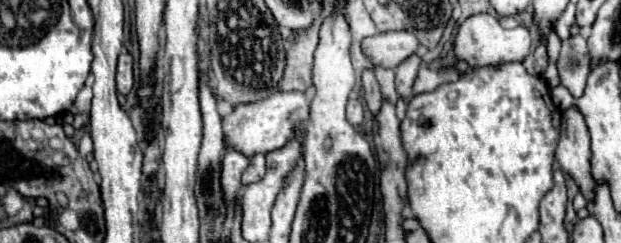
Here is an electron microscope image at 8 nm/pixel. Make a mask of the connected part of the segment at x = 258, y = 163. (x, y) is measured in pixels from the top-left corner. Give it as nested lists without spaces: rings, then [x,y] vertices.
[[[255,154],[255,156],[251,158],[249,168],[243,172],[241,184],[247,186],[247,184],[251,184],[251,182],[257,182],[257,180],[263,178],[263,174],[265,174],[265,156],[263,156],[263,154]]]

